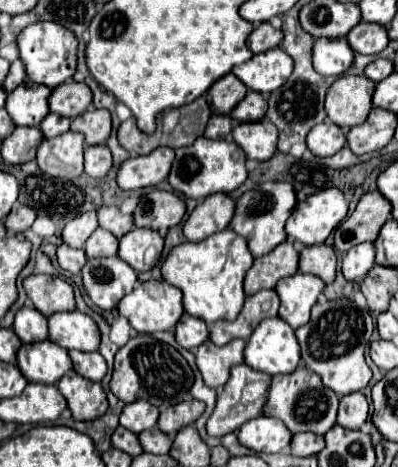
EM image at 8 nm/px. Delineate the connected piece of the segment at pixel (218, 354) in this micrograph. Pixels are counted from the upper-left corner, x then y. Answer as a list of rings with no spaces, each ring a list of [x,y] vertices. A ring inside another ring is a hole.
[[[211,340],[199,346],[197,350],[197,366],[203,374],[207,386],[219,390],[227,384],[231,368],[243,364],[243,340],[233,340],[225,346],[217,346]]]

